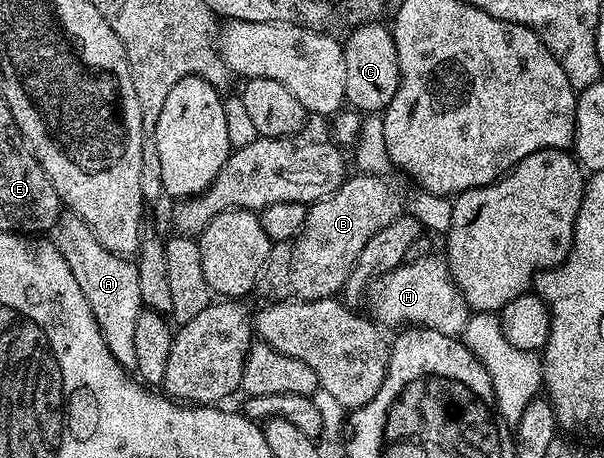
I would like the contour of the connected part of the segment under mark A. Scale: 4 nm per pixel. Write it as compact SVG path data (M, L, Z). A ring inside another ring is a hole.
M69 212L59 217L58 225L52 231L52 241L60 256L68 260L68 268L72 268L72 276L76 276L80 292L84 292L84 300L88 300L92 316L96 316L100 336L104 336L104 344L108 344L108 352L116 356L121 366L133 368L136 364L136 320L144 309L140 300L137 265L125 257L110 254L108 248L96 240L92 228Z

